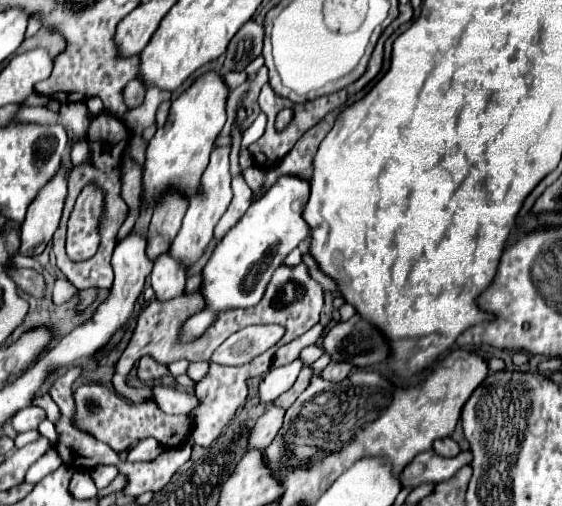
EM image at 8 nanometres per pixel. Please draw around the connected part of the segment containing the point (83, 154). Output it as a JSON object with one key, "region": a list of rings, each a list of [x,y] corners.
{"region":[[[86,142],[76,144],[76,146],[72,148],[72,164],[74,164],[74,166],[80,166],[80,164],[84,164],[84,162],[88,162],[88,160],[90,160],[90,148],[88,148],[88,144],[86,144]]]}

